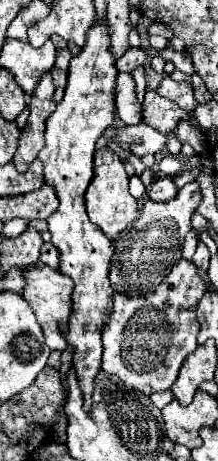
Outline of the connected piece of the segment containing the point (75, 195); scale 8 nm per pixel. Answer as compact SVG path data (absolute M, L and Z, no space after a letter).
M96 18L80 54L70 60L64 98L46 120L46 144L38 154L44 164L44 180L56 188L60 200L58 210L48 218L48 230L52 234L52 244L60 250L60 270L74 280L74 306L70 320L64 324L64 334L68 338L68 346L74 350L72 364L84 394L86 410L90 410L92 404L92 380L98 374L102 360L100 332L106 312L110 312L110 296L114 292L108 282L114 244L96 224L90 222L84 208L84 192L94 176L96 140L112 126L116 112L114 92L118 70L116 58L110 52L110 44L112 30L108 20Z

